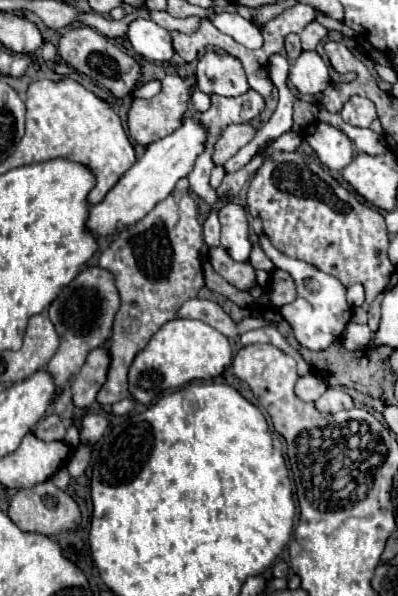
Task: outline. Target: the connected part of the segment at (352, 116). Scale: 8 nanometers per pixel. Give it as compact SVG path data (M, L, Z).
M352 96L342 112L340 112L342 120L352 124L352 126L360 126L360 128L368 128L370 122L374 120L376 116L376 110L374 110L374 104L368 100L368 98L360 98L360 96Z

